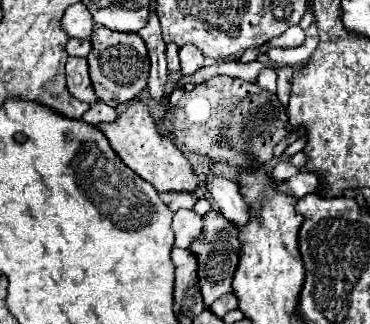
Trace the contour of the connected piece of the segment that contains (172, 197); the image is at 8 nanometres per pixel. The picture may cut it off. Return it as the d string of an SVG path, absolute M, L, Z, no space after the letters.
M161 192L161 200L173 210L181 210L181 208L193 208L195 202L199 200L197 194L193 192Z

